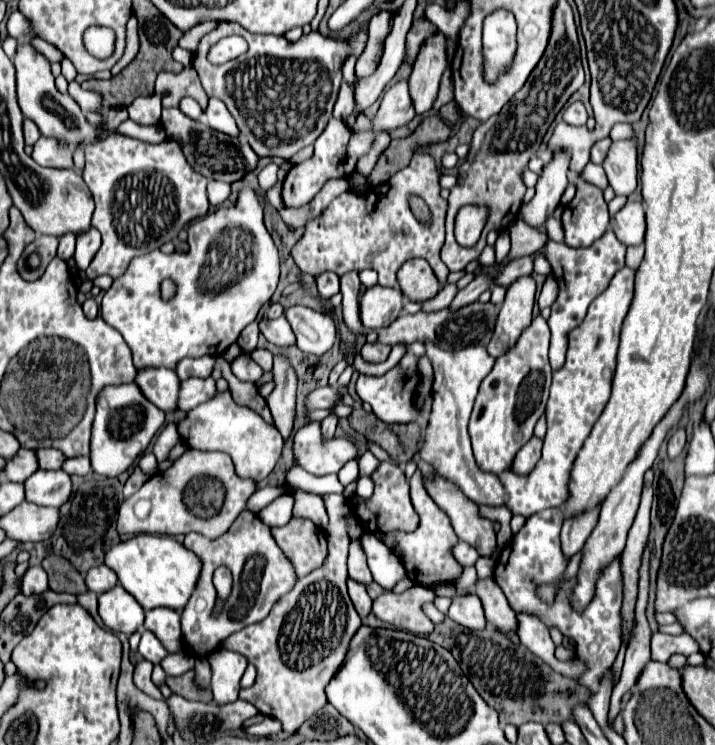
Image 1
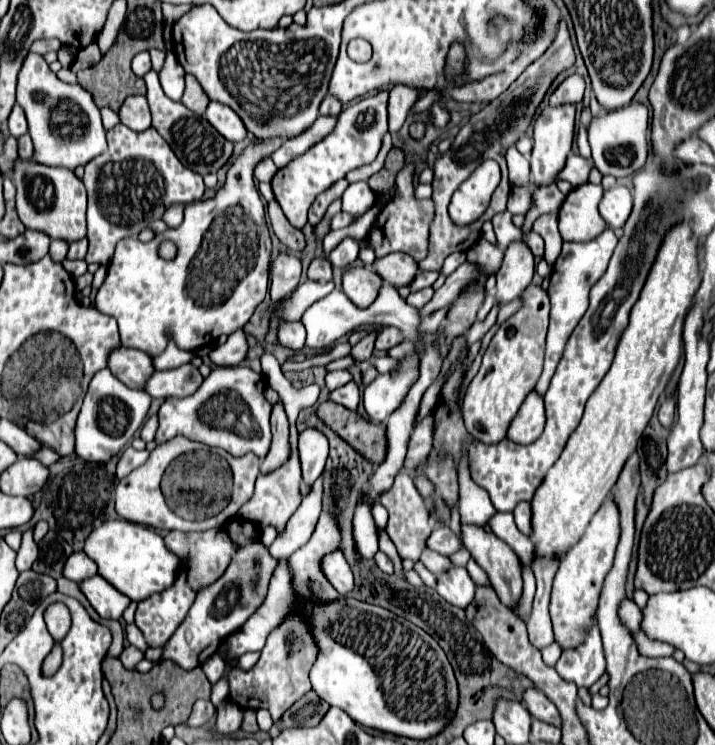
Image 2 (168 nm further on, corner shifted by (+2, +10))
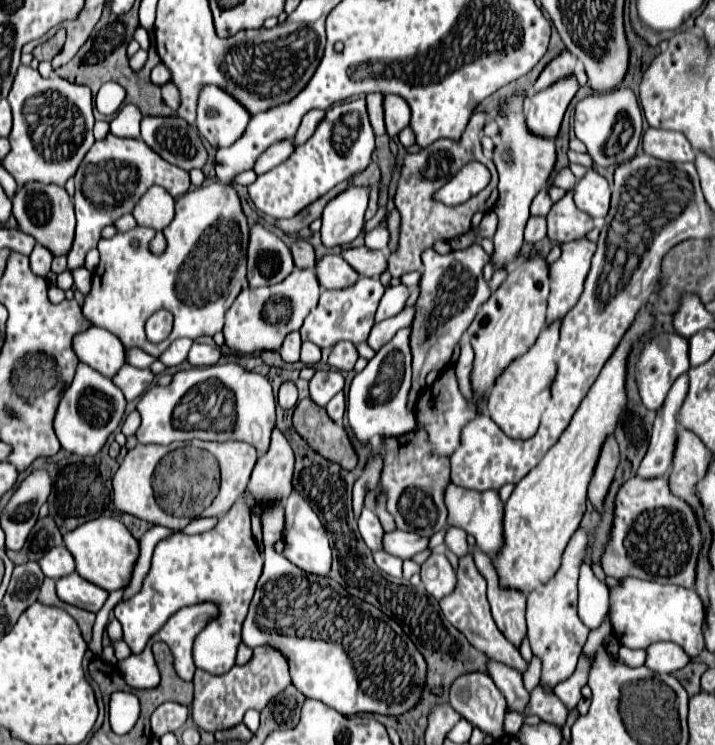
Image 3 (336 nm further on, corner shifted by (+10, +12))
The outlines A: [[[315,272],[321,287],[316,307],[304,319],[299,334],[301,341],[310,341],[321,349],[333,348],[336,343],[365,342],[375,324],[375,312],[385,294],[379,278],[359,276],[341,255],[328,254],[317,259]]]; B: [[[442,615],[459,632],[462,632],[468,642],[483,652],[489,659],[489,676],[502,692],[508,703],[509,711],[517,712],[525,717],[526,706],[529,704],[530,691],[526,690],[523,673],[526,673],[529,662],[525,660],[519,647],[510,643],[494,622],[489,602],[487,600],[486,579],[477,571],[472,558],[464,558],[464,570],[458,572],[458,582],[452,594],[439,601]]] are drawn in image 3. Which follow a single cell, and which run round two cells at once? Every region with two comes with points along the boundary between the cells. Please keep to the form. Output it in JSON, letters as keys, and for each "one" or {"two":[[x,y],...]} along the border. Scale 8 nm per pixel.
{"A":{"two":[[359,276],[348,287],[342,289],[321,289]]},"B":{"two":[[489,660],[493,659],[505,663],[522,673]]}}

